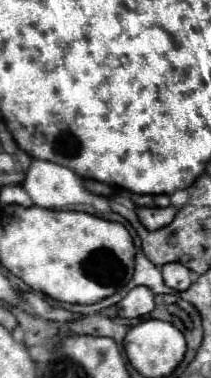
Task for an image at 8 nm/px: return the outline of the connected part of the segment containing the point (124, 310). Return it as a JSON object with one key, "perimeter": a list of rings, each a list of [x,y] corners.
{"perimeter":[[[135,287],[125,295],[123,301],[117,303],[117,315],[125,319],[137,319],[151,313],[153,307],[153,293],[145,287]]]}

